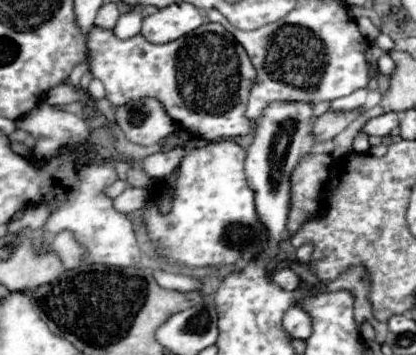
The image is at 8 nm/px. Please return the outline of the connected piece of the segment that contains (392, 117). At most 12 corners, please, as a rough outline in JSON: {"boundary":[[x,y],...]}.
{"boundary":[[398,112],[370,120],[362,130],[370,136],[392,134],[400,124]]}

